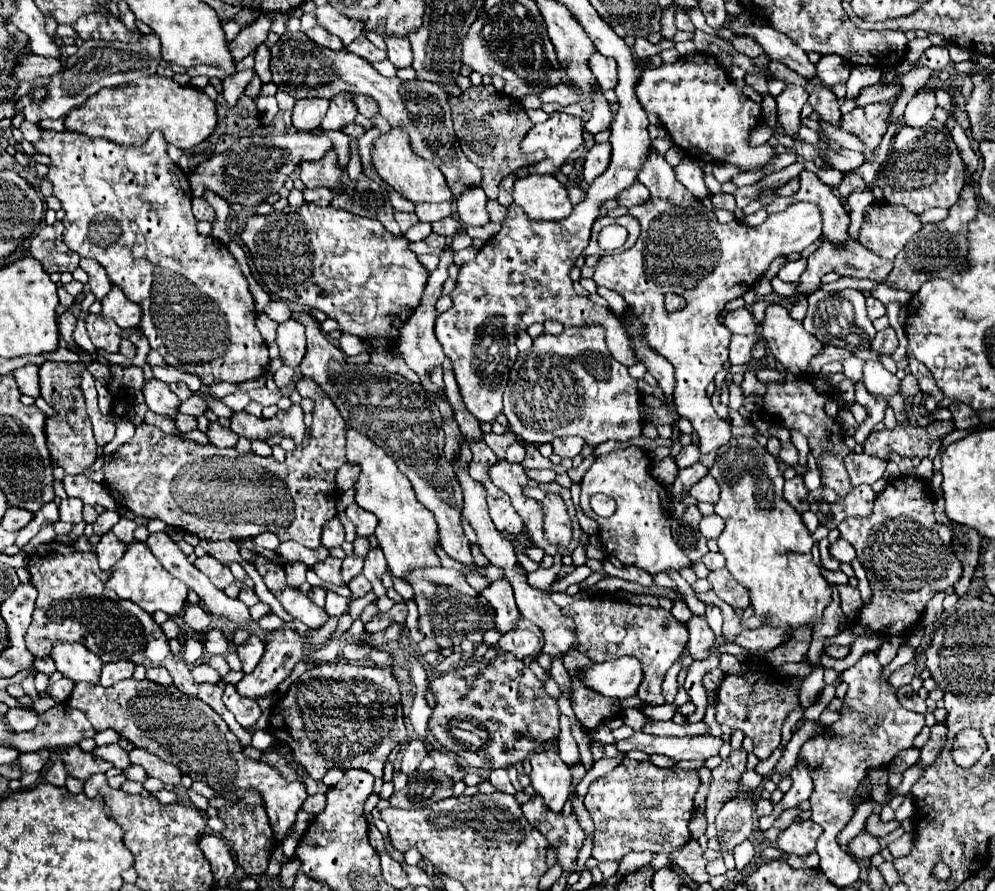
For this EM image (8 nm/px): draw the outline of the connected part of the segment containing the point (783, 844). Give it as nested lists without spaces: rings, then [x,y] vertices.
[[[804,821],[800,825],[792,823],[776,841],[776,847],[784,853],[794,855],[810,855],[816,851],[816,841],[822,835],[822,827],[814,821]]]

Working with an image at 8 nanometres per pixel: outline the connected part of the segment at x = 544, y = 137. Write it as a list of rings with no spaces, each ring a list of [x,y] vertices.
[[[552,113],[546,123],[534,125],[524,141],[522,153],[534,153],[538,149],[546,151],[546,159],[534,167],[530,173],[552,175],[562,167],[566,157],[582,143],[582,119],[566,113]]]

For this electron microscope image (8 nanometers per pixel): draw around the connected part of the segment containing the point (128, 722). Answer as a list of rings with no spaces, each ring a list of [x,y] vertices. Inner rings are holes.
[[[130,679],[106,689],[88,683],[84,689],[84,683],[76,683],[68,705],[80,709],[96,731],[114,729],[136,747],[158,755],[162,761],[178,767],[184,775],[190,775],[194,781],[204,781],[216,791],[258,789],[264,799],[276,841],[282,843],[292,833],[296,813],[308,797],[304,783],[286,781],[272,767],[244,757],[238,743],[222,737],[222,729],[228,729],[228,725],[204,701],[186,697],[176,687],[162,687],[148,679],[142,683]]]

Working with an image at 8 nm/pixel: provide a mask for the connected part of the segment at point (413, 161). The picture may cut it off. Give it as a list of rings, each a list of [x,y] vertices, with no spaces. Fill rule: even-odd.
[[[392,129],[390,133],[382,135],[376,141],[374,153],[372,153],[372,163],[378,171],[378,175],[394,189],[398,191],[404,199],[412,203],[442,203],[442,201],[452,201],[452,193],[442,181],[442,173],[436,165],[430,165],[430,161],[422,161],[422,157],[414,157],[414,151],[410,149],[410,139],[402,129]]]

